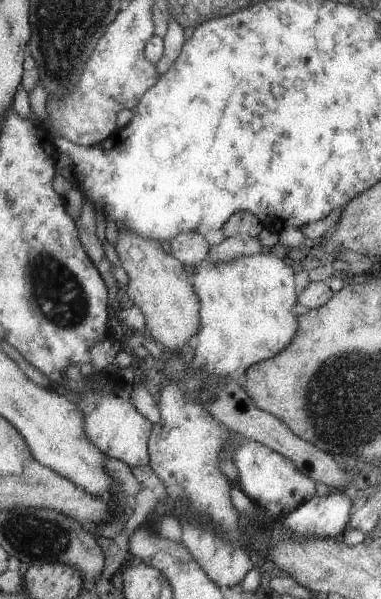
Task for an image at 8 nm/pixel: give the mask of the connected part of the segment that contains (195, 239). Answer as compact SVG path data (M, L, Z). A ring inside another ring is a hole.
M177 232L169 241L171 255L188 269L197 266L207 255L209 245L201 234L195 232Z

